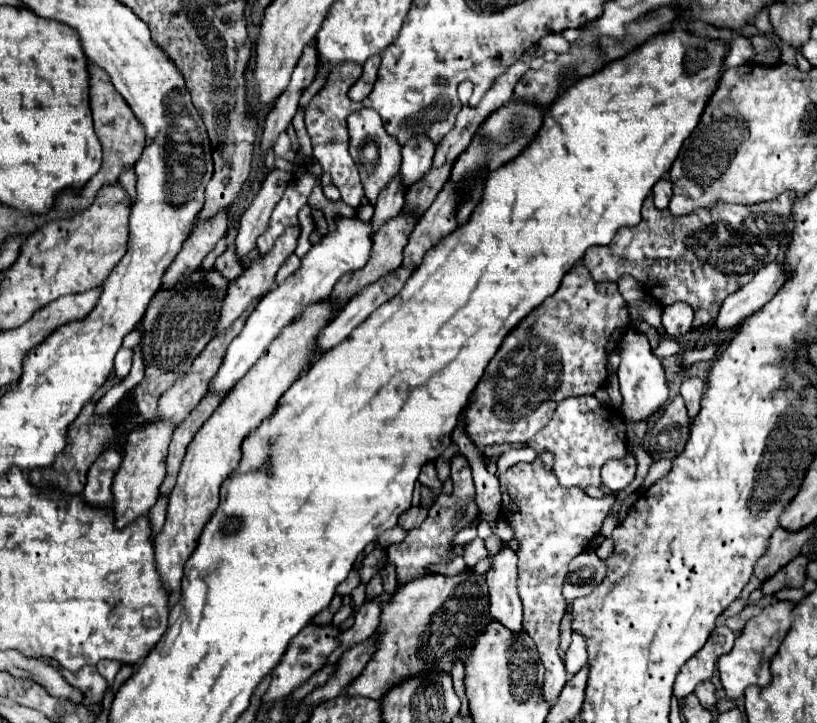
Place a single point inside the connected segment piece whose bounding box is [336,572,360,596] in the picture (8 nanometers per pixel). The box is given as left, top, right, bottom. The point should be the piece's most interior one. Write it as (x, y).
(352, 581)

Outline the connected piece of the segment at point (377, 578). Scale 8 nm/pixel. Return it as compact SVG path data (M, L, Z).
M377 573L375 576L371 578L369 583L367 584L365 591L366 601L372 600L376 596L380 596L384 592L383 590L383 581L380 573Z

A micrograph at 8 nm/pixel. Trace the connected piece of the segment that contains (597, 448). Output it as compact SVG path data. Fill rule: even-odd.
M578 396L558 404L552 422L548 422L538 436L530 442L536 452L550 450L554 454L554 474L564 488L570 486L600 486L600 468L608 458L622 458L626 452L626 434L624 434L624 416L618 418L610 414L594 396ZM574 426L580 426L580 434L574 434Z

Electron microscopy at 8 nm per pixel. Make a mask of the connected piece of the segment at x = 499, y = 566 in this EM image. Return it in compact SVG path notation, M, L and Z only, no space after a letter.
M510 548L494 558L492 568L486 574L490 588L490 616L504 624L514 636L522 630L522 602L518 594L518 556Z

